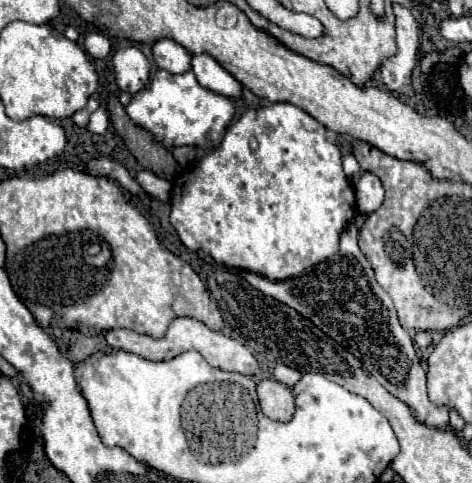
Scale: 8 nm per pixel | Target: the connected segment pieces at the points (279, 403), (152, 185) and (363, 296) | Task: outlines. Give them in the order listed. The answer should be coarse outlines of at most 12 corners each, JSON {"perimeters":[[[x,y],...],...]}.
{"perimeters":[[[275,379],[257,383],[265,417],[281,423],[293,419],[295,397]],[[153,171],[135,179],[149,195],[163,203],[171,197],[171,183]],[[347,225],[311,275],[269,281],[421,423],[445,427],[425,371]]]}

